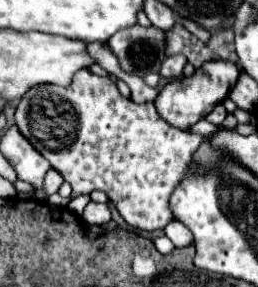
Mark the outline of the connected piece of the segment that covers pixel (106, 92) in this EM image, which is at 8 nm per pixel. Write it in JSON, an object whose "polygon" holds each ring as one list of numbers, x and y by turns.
{"polygon":[[87,69,75,75,75,81,63,89,57,85,41,85,29,89,17,107,19,133,51,163,55,171,71,183,71,199,95,189,105,191,119,209,121,217,135,229,155,231,175,221,169,207,169,197,187,175,205,175,205,169,195,165,195,153,203,143,203,135,177,129,163,121,153,103,137,105,125,99,111,77,95,75]]}

